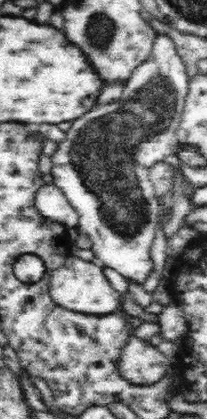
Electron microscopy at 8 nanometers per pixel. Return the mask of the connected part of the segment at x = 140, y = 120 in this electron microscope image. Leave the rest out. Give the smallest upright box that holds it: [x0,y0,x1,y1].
[50,33,188,282]

